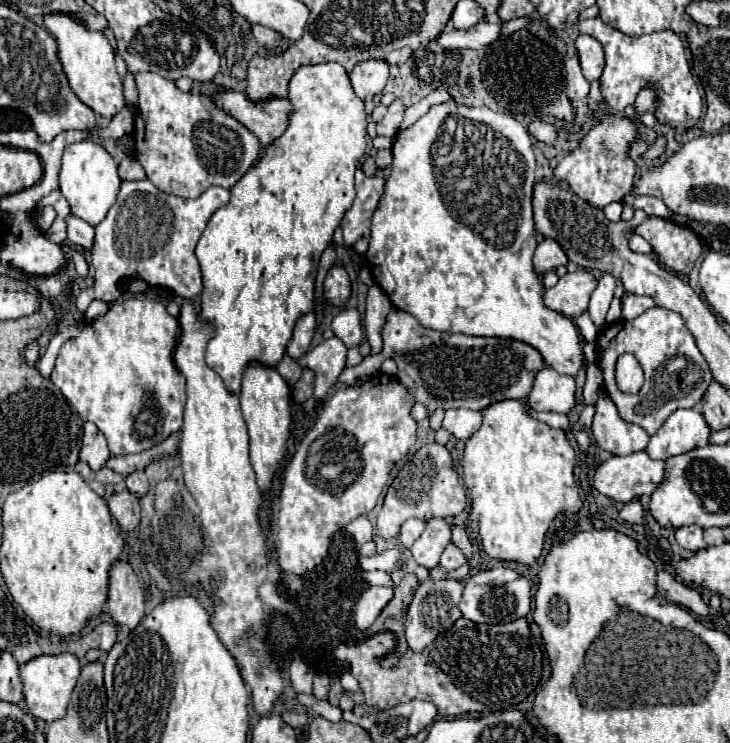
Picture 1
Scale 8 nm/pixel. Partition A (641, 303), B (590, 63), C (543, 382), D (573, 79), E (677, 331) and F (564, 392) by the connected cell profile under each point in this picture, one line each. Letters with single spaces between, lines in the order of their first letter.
A
B
C F
D
E

